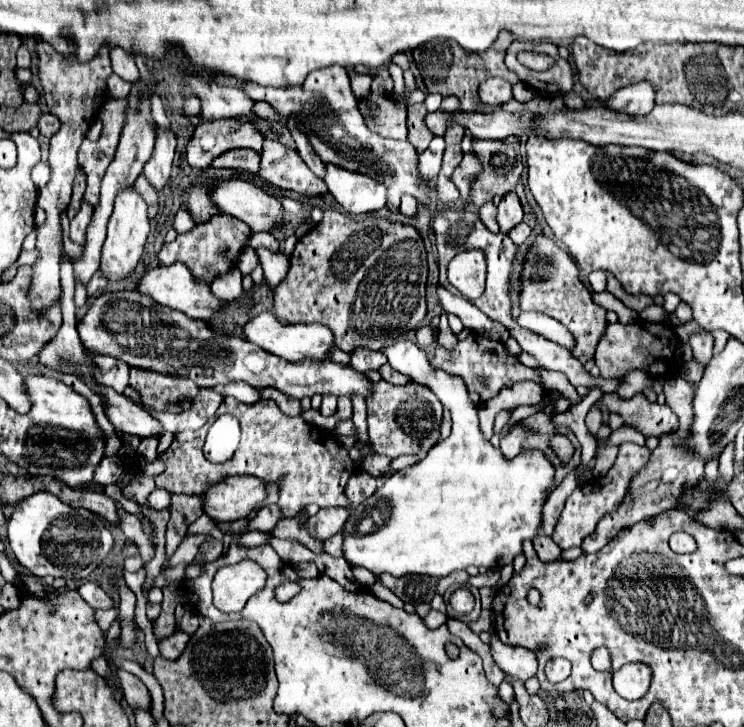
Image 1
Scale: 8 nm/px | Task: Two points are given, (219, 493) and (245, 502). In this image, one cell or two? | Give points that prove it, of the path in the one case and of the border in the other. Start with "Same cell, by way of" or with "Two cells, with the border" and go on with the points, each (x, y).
Same cell, by way of (223, 501)

